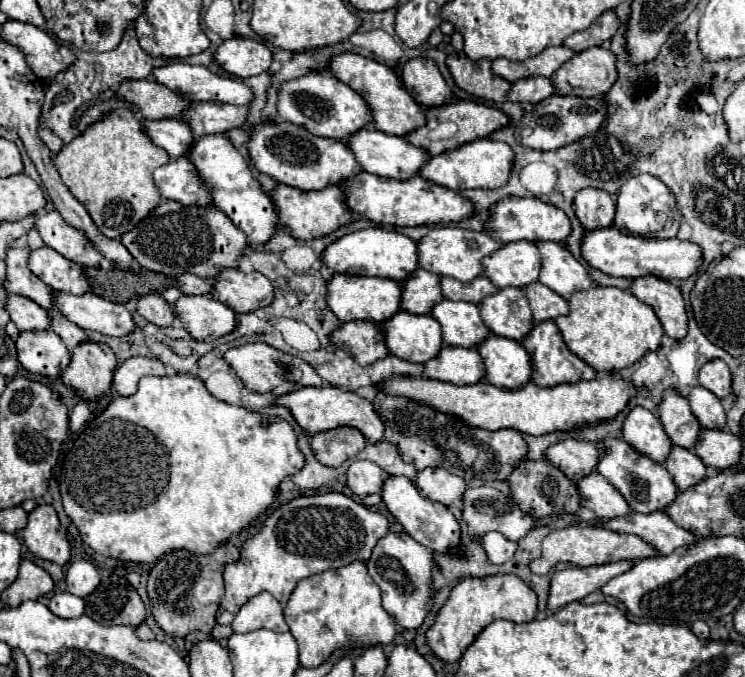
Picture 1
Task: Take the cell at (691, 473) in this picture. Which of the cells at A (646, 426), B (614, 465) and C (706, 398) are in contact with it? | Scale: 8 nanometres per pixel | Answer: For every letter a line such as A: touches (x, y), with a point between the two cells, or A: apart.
A: touches (667, 454)
B: touches (671, 477)
C: apart

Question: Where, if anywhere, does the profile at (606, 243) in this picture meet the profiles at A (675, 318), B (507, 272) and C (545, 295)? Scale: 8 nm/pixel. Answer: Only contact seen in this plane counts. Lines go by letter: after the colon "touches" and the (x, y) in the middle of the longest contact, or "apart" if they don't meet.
A: touches (658, 278)
B: apart
C: apart

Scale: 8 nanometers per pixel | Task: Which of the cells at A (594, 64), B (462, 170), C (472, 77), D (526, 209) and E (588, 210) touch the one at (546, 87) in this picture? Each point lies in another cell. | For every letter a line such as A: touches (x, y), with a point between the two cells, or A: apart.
A: touches (553, 84)
B: apart
C: touches (508, 92)
D: apart
E: apart

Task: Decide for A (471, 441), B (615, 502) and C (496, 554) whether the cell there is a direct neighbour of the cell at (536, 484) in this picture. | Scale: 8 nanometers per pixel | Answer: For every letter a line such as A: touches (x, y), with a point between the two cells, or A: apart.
A: touches (515, 467)
B: touches (580, 496)
C: apart

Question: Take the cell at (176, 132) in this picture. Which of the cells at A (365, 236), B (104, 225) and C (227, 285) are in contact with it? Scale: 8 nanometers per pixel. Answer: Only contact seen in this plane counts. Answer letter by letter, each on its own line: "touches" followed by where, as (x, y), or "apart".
A: apart
B: touches (154, 142)
C: apart

